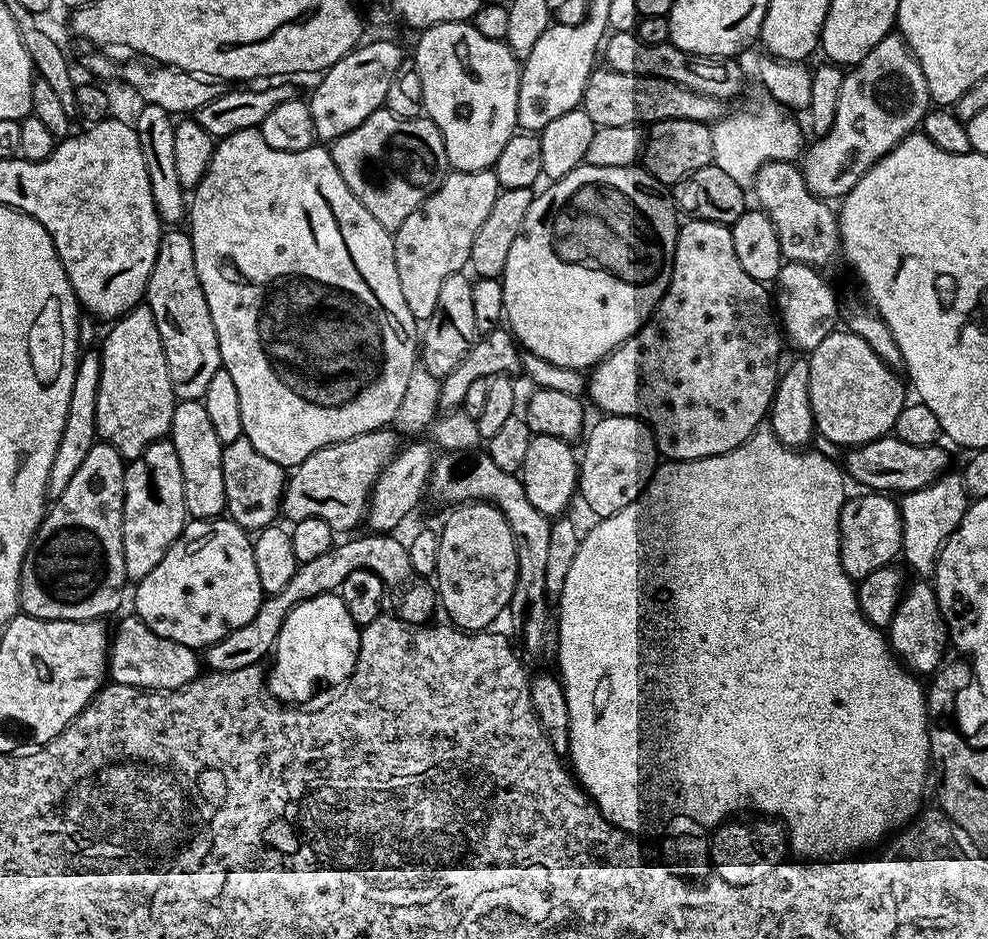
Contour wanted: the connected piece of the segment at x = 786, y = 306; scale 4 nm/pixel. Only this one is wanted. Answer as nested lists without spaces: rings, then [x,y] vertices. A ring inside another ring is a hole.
[[[785,263],[781,267],[780,275],[776,277],[775,287],[780,287],[780,300],[778,296],[778,316],[782,321],[786,340],[796,348],[801,348],[801,353],[811,353],[813,348],[822,342],[837,327],[836,324],[836,296],[832,288],[820,277],[817,269],[808,264]]]

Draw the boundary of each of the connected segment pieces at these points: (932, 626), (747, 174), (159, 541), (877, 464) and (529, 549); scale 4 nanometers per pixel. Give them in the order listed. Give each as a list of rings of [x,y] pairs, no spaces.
[[[909,583],[905,587],[904,595],[900,597],[898,606],[894,610],[892,621],[888,623],[886,635],[888,643],[896,654],[897,660],[913,673],[931,674],[940,667],[945,659],[944,647],[949,647],[948,627],[944,624],[944,615],[936,601],[936,589],[931,583]]]
[[[769,96],[757,100],[754,110],[729,113],[711,125],[712,161],[742,187],[755,183],[758,170],[769,161],[797,161],[801,152],[796,149],[796,131],[802,127],[783,105]]]
[[[171,439],[154,441],[137,460],[124,470],[124,533],[122,554],[124,574],[138,582],[166,558],[166,550],[182,534],[190,517],[182,498],[182,466],[178,466],[178,450]]]
[[[889,434],[874,442],[855,445],[849,451],[852,453],[843,457],[842,468],[851,479],[853,476],[858,483],[865,484],[865,489],[885,494],[905,494],[933,484],[949,471],[948,456],[940,447],[939,443],[910,446],[910,442],[902,442],[895,434]]]
[[[469,450],[466,452],[444,452],[435,457],[432,466],[434,488],[448,506],[457,502],[491,502],[506,518],[517,538],[516,551],[520,557],[516,565],[516,585],[512,601],[507,611],[520,623],[520,640],[524,643],[522,656],[525,661],[536,664],[556,664],[556,643],[558,642],[557,617],[548,605],[546,592],[546,557],[549,552],[551,523],[549,517],[537,510],[526,498],[526,490],[519,475],[494,466],[487,451]]]

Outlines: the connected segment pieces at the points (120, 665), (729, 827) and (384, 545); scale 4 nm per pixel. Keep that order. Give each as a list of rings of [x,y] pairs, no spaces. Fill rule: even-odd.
[[[121,615],[116,624],[116,632],[111,633],[108,646],[108,676],[111,683],[125,684],[135,688],[146,688],[149,692],[169,692],[178,690],[196,676],[201,675],[202,660],[197,649],[182,646],[182,642],[170,642],[146,626],[139,616]]]
[[[756,818],[754,822],[727,821],[719,825],[709,837],[709,861],[713,862],[717,879],[726,881],[731,885],[750,885],[764,878],[770,870],[781,865],[784,854],[788,852],[787,831],[776,820],[768,818]]]
[[[367,534],[368,536],[356,536],[353,535],[351,538],[353,540],[348,540],[345,542],[345,544],[337,543],[335,546],[333,546],[332,549],[327,554],[326,557],[326,565],[328,564],[328,568],[332,572],[336,572],[335,574],[343,574],[345,572],[353,572],[354,570],[370,570],[374,574],[378,574],[378,578],[382,578],[382,582],[384,583],[385,589],[390,593],[390,608],[395,615],[399,616],[401,620],[406,621],[407,624],[427,624],[429,621],[433,619],[432,611],[437,611],[438,608],[438,593],[433,587],[431,583],[425,577],[422,577],[416,573],[414,570],[414,566],[410,566],[410,554],[408,553],[408,545],[405,543],[405,541],[402,539],[399,540],[399,535],[396,534]]]

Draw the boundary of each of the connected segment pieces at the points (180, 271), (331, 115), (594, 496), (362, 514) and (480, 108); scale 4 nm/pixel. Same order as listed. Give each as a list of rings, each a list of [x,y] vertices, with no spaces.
[[[165,231],[161,235],[158,256],[154,258],[154,270],[150,270],[146,302],[154,314],[154,322],[158,322],[158,334],[162,334],[162,350],[166,350],[166,366],[170,370],[177,401],[203,400],[210,378],[214,378],[222,365],[214,322],[210,318],[210,306],[206,306],[206,294],[202,294],[202,282],[198,282],[198,270],[194,266],[194,246],[187,231]]]
[[[372,40],[361,43],[347,52],[338,62],[334,62],[319,77],[312,96],[307,97],[310,106],[310,118],[314,118],[314,130],[317,141],[331,142],[342,138],[342,134],[350,134],[370,114],[384,107],[386,90],[390,90],[390,82],[402,71],[404,52],[392,40]]]
[[[605,415],[600,419],[604,420],[587,429],[588,441],[584,444],[584,453],[581,451],[578,456],[578,496],[596,518],[613,516],[630,506],[658,467],[656,439],[640,417]]]
[[[389,426],[386,428],[379,428],[373,432],[367,432],[366,434],[358,434],[354,438],[349,440],[343,440],[337,444],[331,444],[326,446],[322,450],[314,450],[314,454],[310,454],[310,458],[306,458],[301,464],[296,465],[295,468],[291,469],[290,475],[287,477],[286,483],[284,485],[284,499],[282,501],[282,512],[286,517],[289,516],[289,521],[295,522],[301,520],[302,518],[322,518],[322,522],[326,522],[332,527],[333,533],[340,534],[340,532],[351,533],[353,530],[351,528],[356,528],[359,524],[363,525],[365,523],[366,517],[368,515],[368,502],[372,499],[372,488],[376,485],[377,478],[382,474],[384,467],[391,462],[393,458],[396,457],[397,452],[400,451],[402,447],[402,439],[400,440],[401,433],[397,431],[395,427]]]
[[[455,20],[454,22],[442,22],[432,24],[419,33],[420,41],[416,44],[416,64],[414,70],[418,78],[422,78],[422,98],[424,99],[423,115],[438,126],[442,134],[442,142],[446,146],[446,158],[448,159],[449,169],[457,172],[486,172],[489,171],[497,162],[498,154],[502,154],[502,146],[510,142],[510,138],[517,131],[516,115],[518,114],[518,86],[520,85],[521,61],[512,53],[510,46],[502,40],[486,38],[486,34],[480,33],[476,29],[475,23]]]

